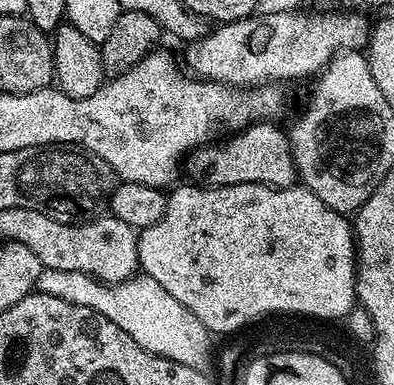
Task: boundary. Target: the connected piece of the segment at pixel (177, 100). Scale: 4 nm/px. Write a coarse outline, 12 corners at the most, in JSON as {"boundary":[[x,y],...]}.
{"boundary":[[157,49],[90,97],[26,93],[36,147],[79,145],[164,189],[279,86],[189,77]]}

